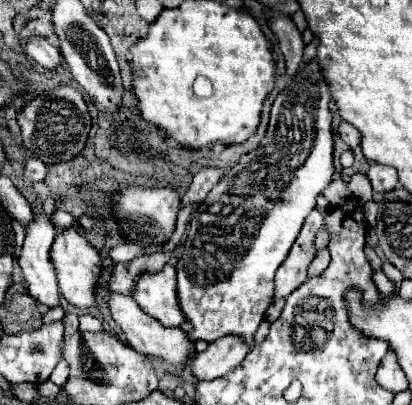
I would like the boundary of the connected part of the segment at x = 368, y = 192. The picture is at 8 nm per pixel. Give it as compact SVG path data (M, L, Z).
M354 174L348 182L348 190L350 190L350 196L360 202L372 200L372 186L370 186L370 180L366 174Z

